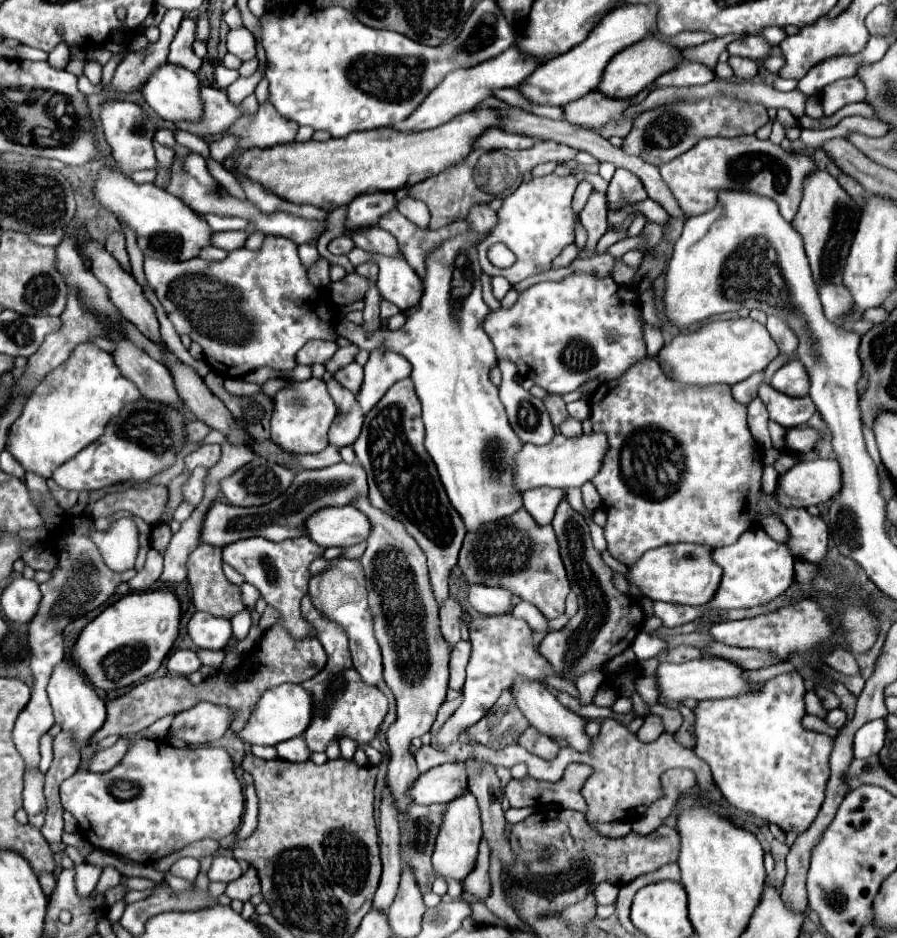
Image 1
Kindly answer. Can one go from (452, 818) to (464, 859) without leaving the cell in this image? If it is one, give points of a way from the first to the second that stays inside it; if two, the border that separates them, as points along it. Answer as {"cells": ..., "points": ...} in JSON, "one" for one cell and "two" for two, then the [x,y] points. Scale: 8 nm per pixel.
{"cells":"one","points":[[457,839]]}

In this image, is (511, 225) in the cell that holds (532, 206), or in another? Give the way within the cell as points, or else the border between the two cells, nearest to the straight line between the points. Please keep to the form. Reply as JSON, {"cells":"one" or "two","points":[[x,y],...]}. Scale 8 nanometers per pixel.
{"cells":"one","points":[[526,221]]}

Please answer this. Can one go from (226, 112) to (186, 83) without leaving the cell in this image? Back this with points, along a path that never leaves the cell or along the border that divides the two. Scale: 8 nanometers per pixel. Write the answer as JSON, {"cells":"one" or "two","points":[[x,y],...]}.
{"cells":"two","points":[[177,125],[179,122],[199,123],[203,119],[204,104],[201,98],[201,88],[203,87],[203,85]]}

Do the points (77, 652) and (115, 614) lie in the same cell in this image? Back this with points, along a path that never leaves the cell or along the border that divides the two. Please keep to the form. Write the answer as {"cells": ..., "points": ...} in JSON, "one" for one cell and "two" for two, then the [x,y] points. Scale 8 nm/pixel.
{"cells":"one","points":[[95,630]]}

